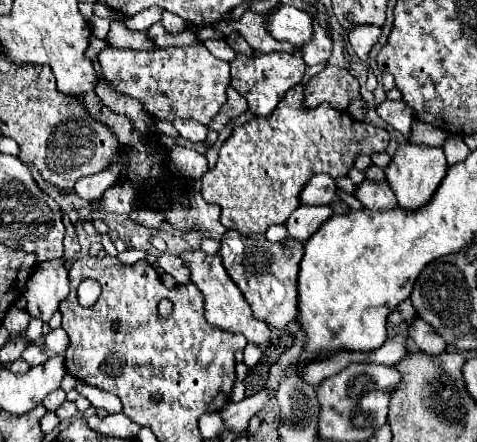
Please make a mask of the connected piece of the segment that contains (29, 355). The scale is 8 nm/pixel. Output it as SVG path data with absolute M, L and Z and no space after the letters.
M31 344L31 346L27 346L27 350L23 352L23 360L25 360L29 366L39 366L39 364L45 364L45 362L49 360L49 356L47 356L47 352L45 352L41 346Z

